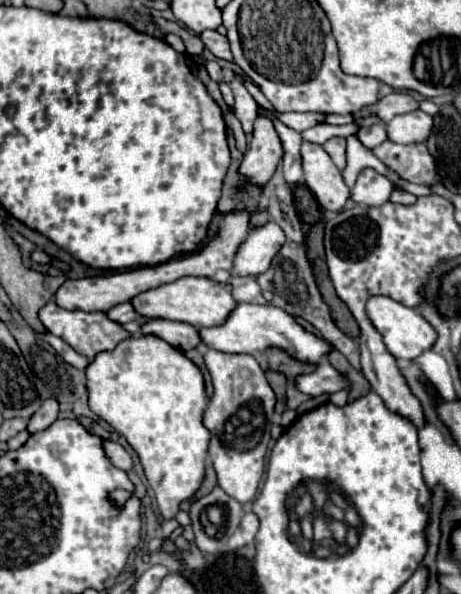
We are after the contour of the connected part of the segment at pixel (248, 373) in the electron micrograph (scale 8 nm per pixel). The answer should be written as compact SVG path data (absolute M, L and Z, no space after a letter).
M205 350L205 364L213 378L215 394L203 414L203 422L211 432L209 458L217 472L217 484L237 502L247 504L255 498L263 476L263 462L271 438L271 416L275 394L265 380L265 372L251 354L225 354Z

